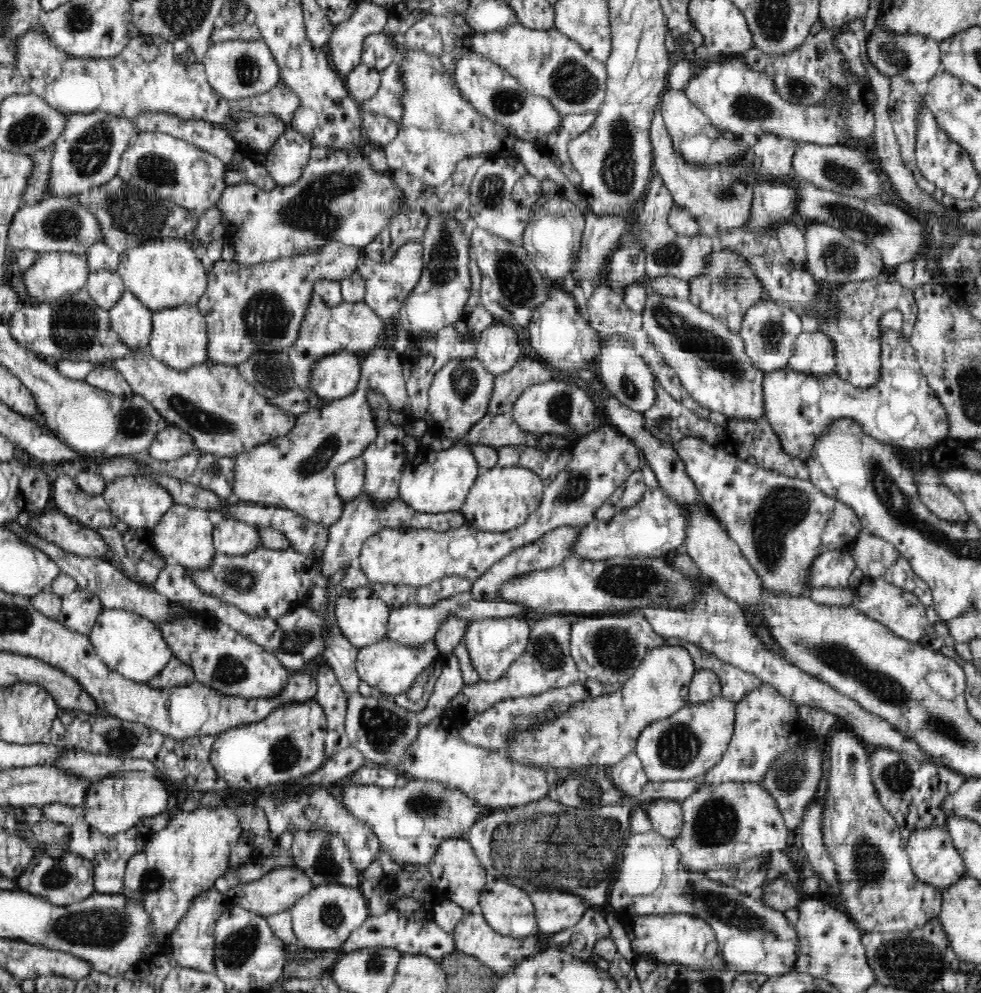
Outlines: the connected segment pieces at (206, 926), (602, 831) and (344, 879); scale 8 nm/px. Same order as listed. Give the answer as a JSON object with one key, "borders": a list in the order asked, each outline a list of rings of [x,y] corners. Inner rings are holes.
{"borders":[[[[215,887],[206,895],[195,899],[194,907],[179,924],[178,930],[171,937],[171,955],[177,964],[184,968],[192,968],[200,972],[215,972],[215,923],[225,910],[226,896]]],[[[702,778],[676,780],[668,782],[649,781],[638,796],[624,795],[616,804],[610,807],[574,808],[564,806],[559,801],[551,800],[549,796],[526,803],[508,810],[492,813],[479,819],[469,831],[469,844],[482,868],[485,868],[489,878],[503,881],[523,889],[528,894],[533,891],[571,893],[581,896],[590,906],[599,908],[609,896],[609,890],[619,872],[619,862],[625,844],[626,832],[630,822],[630,810],[636,806],[644,806],[645,802],[664,798],[682,802],[700,790]]],[[[294,829],[291,833],[293,834],[291,850],[295,866],[300,867],[307,874],[314,888],[330,884],[359,887],[361,872],[356,870],[350,862],[350,852],[342,838],[338,838],[330,830],[304,832],[304,829]]]]}

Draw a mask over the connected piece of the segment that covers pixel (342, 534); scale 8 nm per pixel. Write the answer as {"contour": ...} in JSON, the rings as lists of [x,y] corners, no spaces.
{"contour":[[[362,490],[362,494],[358,498],[352,500],[352,503],[346,503],[343,506],[340,520],[329,526],[328,544],[321,557],[323,561],[323,576],[321,578],[328,580],[334,573],[344,572],[348,568],[349,562],[358,558],[363,542],[370,535],[380,532],[380,529],[403,527],[444,532],[464,525],[466,525],[466,520],[460,511],[439,514],[420,513],[413,510],[400,498],[394,500],[392,504],[388,504],[387,510],[380,511],[374,507],[372,500],[366,498],[364,490]]]}

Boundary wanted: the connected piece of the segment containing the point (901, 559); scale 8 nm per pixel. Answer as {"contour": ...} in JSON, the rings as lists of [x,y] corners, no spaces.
{"contour":[[[900,554],[882,578],[904,591],[913,592],[926,607],[934,604],[930,587],[916,575],[912,570],[912,565],[908,563],[908,559],[904,555]]]}

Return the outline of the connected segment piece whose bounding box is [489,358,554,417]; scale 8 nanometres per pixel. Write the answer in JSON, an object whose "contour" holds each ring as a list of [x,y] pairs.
{"contour":[[[520,358],[509,372],[495,378],[489,415],[513,417],[513,407],[527,388],[549,381],[554,381],[554,368],[539,359]]]}

